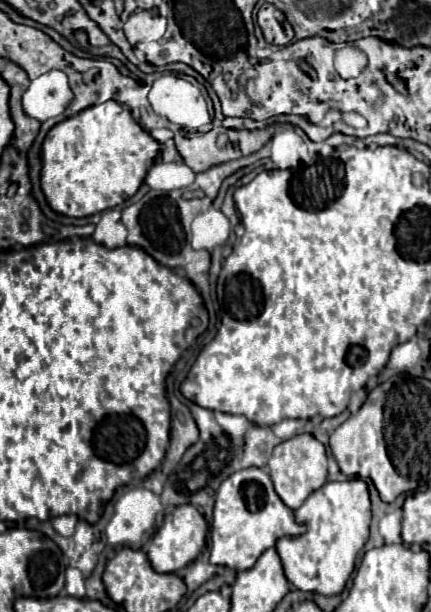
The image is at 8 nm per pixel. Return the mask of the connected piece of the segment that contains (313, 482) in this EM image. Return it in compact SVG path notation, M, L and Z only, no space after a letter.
M311 434L293 436L293 438L275 446L275 450L269 458L269 464L267 464L267 472L275 484L275 492L279 494L279 498L291 510L297 510L313 490L321 488L327 482L325 446L317 438L313 438Z

